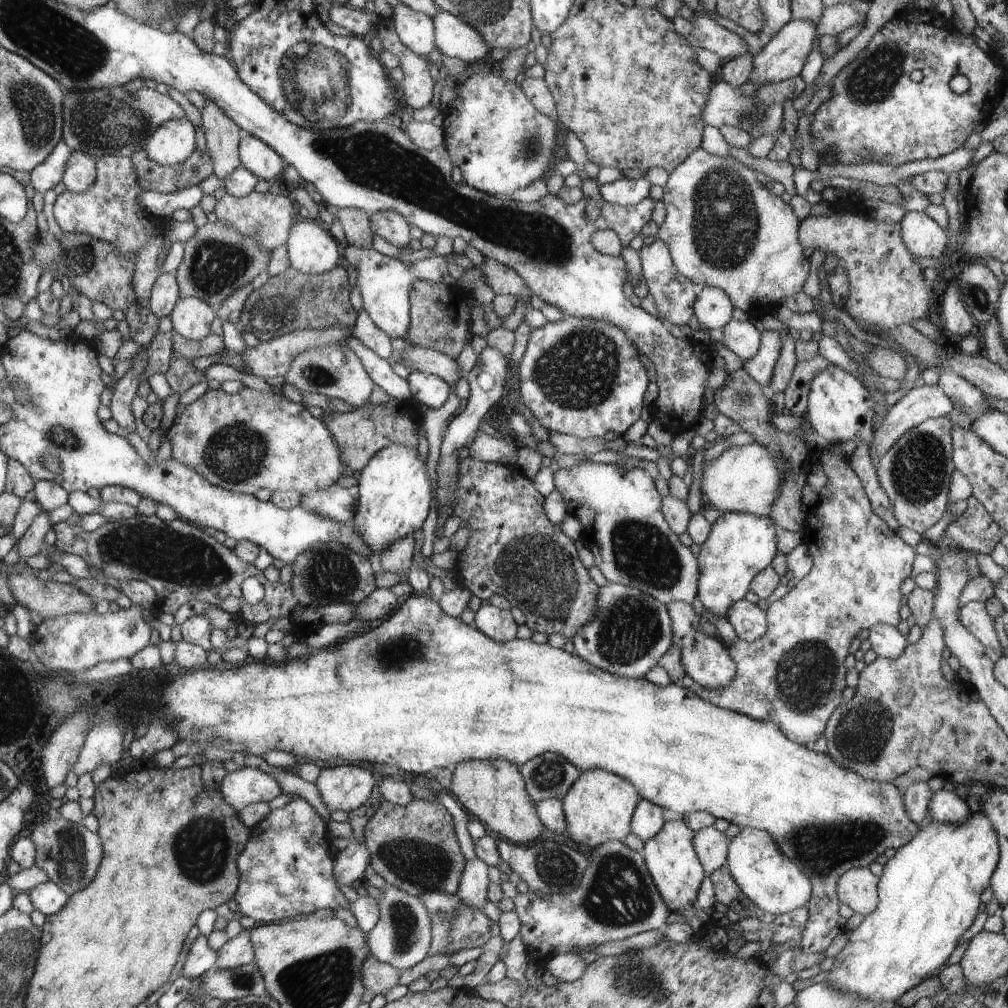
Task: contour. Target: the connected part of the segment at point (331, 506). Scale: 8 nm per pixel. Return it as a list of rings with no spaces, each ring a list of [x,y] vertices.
[[[333,484],[324,490],[315,490],[302,495],[300,506],[315,515],[324,516],[338,523],[350,524],[359,505],[359,488],[341,488]]]

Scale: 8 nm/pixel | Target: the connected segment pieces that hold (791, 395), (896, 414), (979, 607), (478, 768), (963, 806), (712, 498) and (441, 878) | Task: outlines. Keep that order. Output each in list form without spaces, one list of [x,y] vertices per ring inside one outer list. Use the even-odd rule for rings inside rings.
[[[818,354],[810,360],[798,361],[793,370],[790,382],[785,388],[785,407],[796,416],[804,416],[807,409],[807,398],[811,391],[811,382],[823,370],[834,366],[829,360]]]
[[[921,383],[913,387],[899,402],[887,410],[882,424],[873,432],[873,441],[869,444],[871,460],[875,461],[875,465],[878,464],[883,454],[900,439],[907,430],[914,428],[916,425],[932,417],[948,417],[953,409],[951,398],[944,394],[939,384],[928,385]]]
[[[974,601],[962,605],[959,610],[961,623],[984,645],[986,654],[993,663],[1002,655],[994,619],[986,611],[985,601]]]
[[[504,759],[467,760],[456,765],[453,772],[448,792],[470,812],[470,819],[482,822],[497,837],[516,843],[529,845],[542,834],[545,826],[539,819],[536,803],[527,793],[526,781],[517,764]]]
[[[939,789],[932,793],[928,803],[928,814],[934,821],[965,821],[971,814],[964,796]]]
[[[756,441],[745,445],[732,445],[717,458],[703,464],[700,490],[702,494],[703,507],[713,507],[722,513],[756,513],[757,515],[768,515],[772,503],[776,500],[779,486],[783,481],[781,459],[773,457],[761,444]]]
[[[413,798],[406,806],[380,802],[376,814],[367,822],[365,828],[365,846],[371,852],[369,872],[382,876],[388,884],[398,887],[406,894],[419,897],[428,891],[440,889],[453,895],[459,890],[467,860],[460,851],[454,820],[446,807],[438,802],[429,802]]]

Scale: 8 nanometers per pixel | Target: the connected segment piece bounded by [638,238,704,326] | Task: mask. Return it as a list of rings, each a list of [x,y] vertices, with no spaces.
[[[656,238],[649,246],[643,246],[638,253],[643,278],[646,280],[649,293],[652,294],[657,304],[660,320],[680,326],[688,324],[690,318],[694,316],[693,306],[694,302],[696,302],[696,297],[704,286],[692,282],[676,268],[668,245],[663,240]]]

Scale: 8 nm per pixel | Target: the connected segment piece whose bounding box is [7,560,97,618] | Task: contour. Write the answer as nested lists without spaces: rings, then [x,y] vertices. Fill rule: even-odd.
[[[22,560],[15,562],[9,568],[7,581],[10,592],[17,604],[40,614],[44,618],[66,613],[89,611],[90,609],[94,609],[97,603],[97,600],[90,595],[84,594],[69,584],[39,579],[26,562]]]

